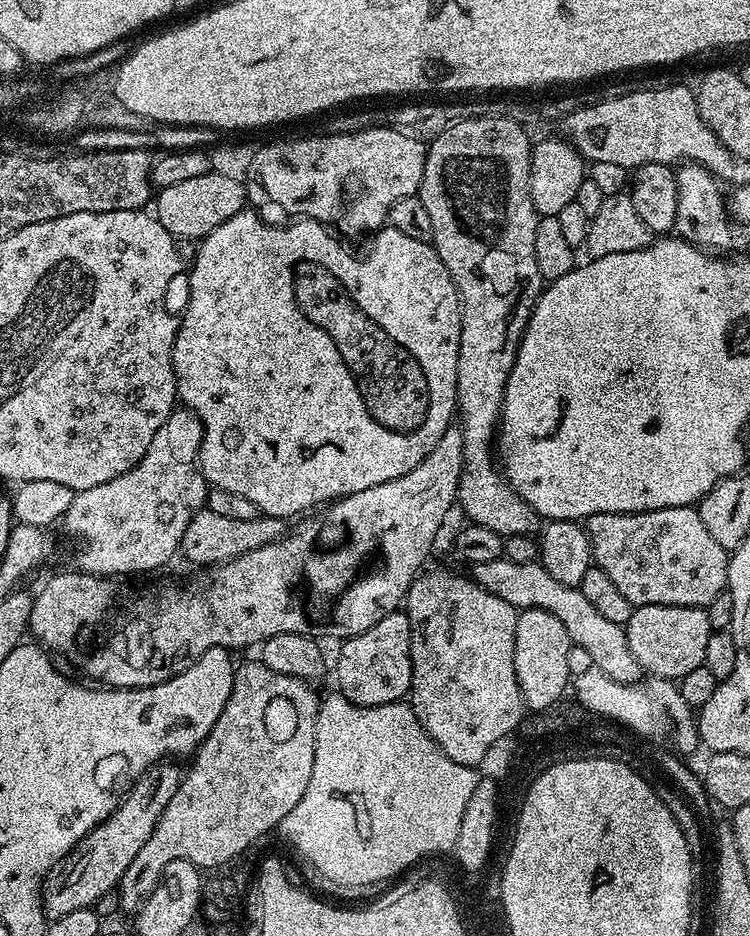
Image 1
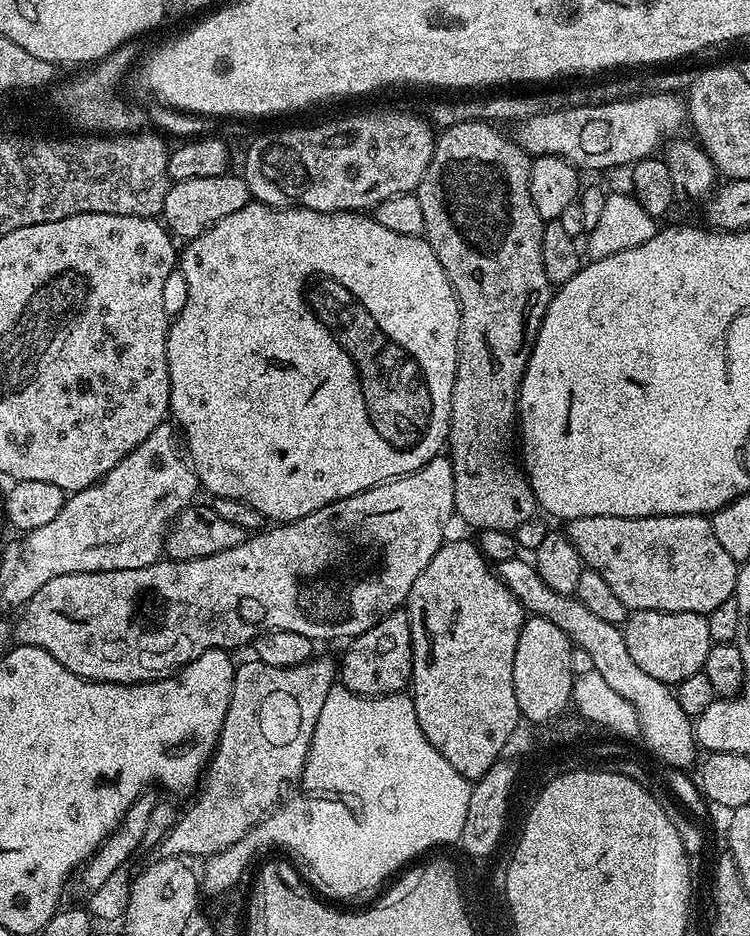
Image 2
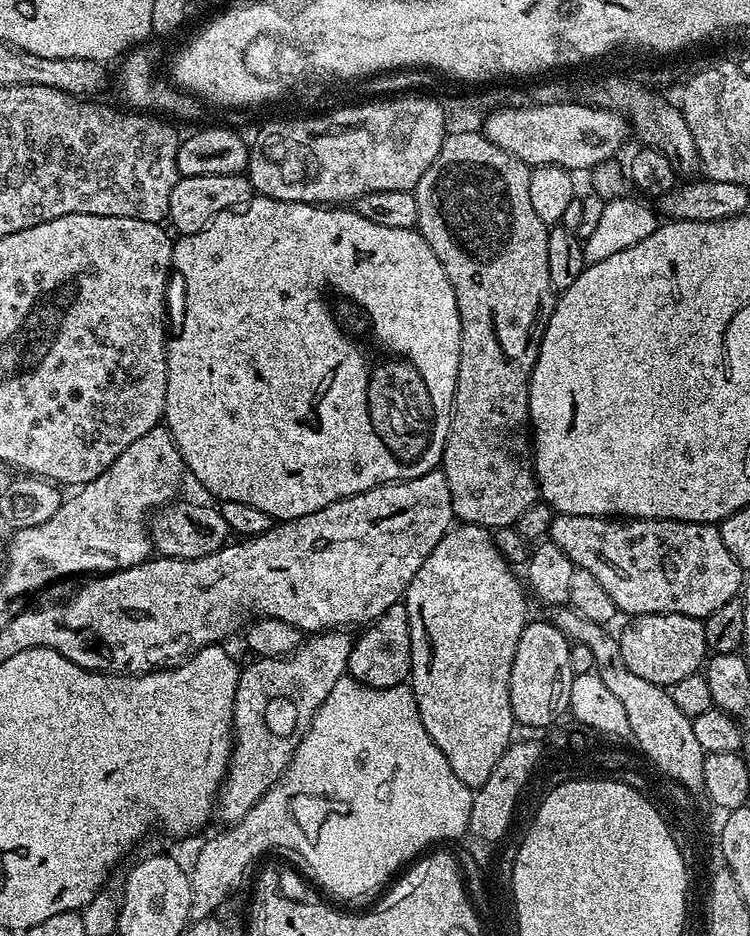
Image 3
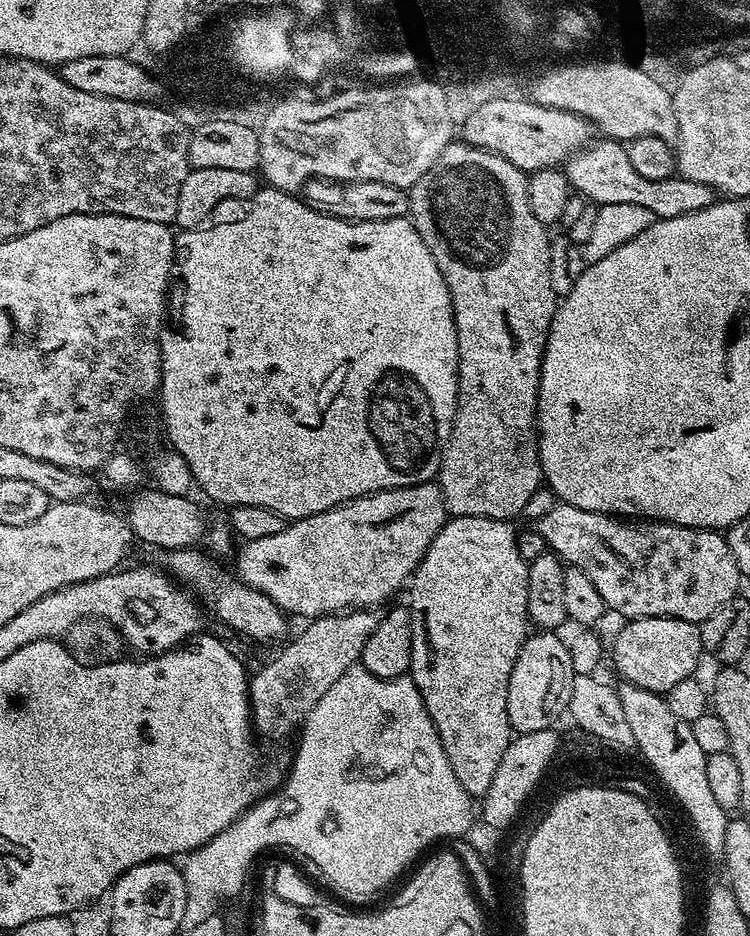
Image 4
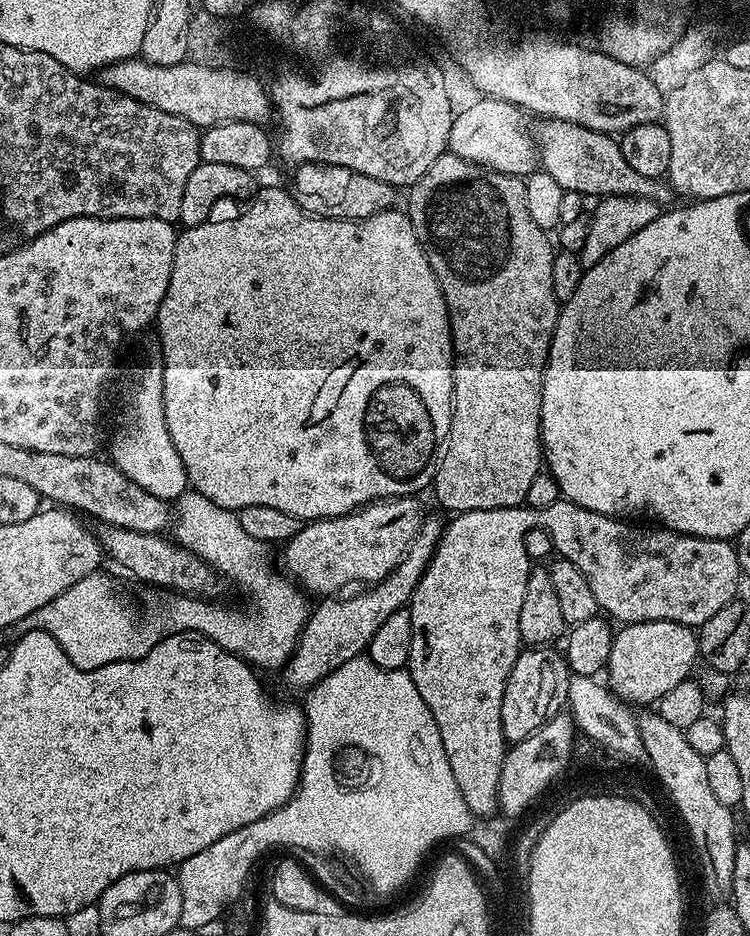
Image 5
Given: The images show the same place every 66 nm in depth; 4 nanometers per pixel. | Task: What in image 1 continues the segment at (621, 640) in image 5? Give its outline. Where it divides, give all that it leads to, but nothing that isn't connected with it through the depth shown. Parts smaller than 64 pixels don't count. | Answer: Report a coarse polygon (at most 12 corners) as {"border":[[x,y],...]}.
{"border":[[636,608],[624,629],[649,677],[704,667],[705,609]]}

